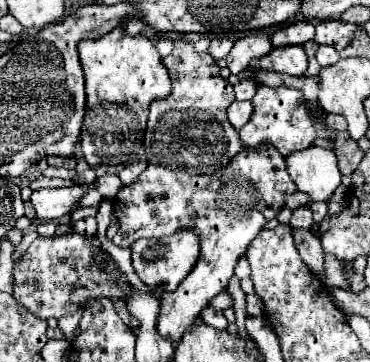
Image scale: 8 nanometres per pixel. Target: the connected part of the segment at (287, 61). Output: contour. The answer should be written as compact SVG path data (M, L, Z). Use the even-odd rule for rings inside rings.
M302 46L274 48L272 54L268 54L268 58L270 58L270 66L274 72L286 72L286 74L302 76L308 68L308 58L306 58Z

